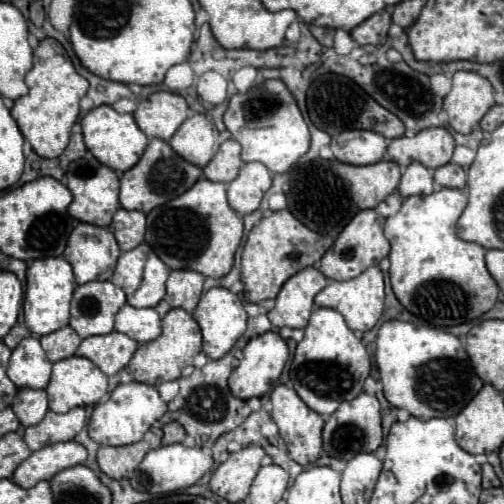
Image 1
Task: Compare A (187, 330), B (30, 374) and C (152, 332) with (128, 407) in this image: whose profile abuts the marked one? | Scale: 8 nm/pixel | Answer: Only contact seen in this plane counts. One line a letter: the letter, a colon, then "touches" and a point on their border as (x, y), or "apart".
A: touches (142, 382)
B: apart
C: apart

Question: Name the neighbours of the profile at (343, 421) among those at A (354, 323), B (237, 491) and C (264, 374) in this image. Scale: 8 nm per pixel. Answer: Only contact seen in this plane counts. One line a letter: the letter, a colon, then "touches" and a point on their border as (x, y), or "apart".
A: apart
B: apart
C: apart

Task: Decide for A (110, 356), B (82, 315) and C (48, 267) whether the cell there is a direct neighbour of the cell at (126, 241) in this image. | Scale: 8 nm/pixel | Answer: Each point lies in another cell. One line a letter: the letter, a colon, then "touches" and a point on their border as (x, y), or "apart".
A: apart
B: apart
C: apart

